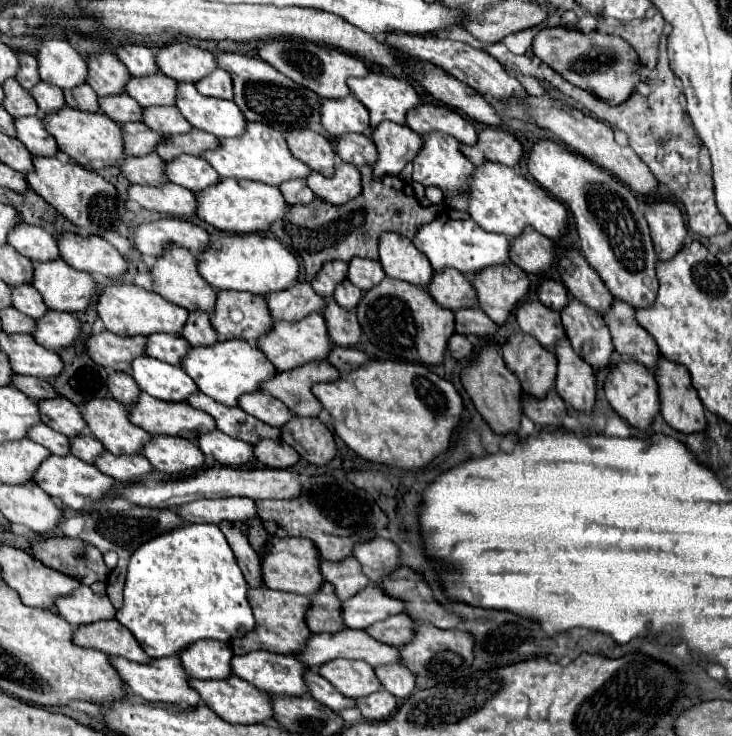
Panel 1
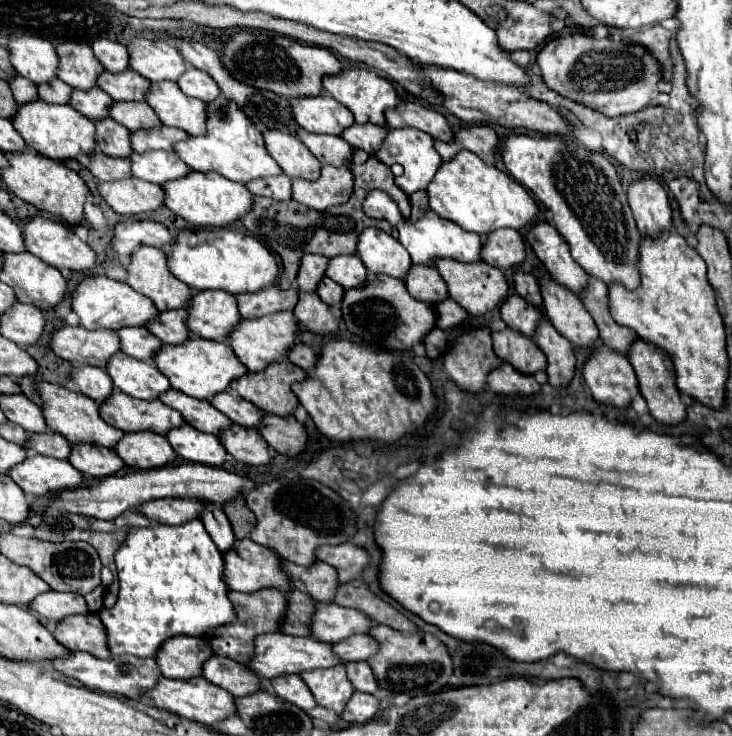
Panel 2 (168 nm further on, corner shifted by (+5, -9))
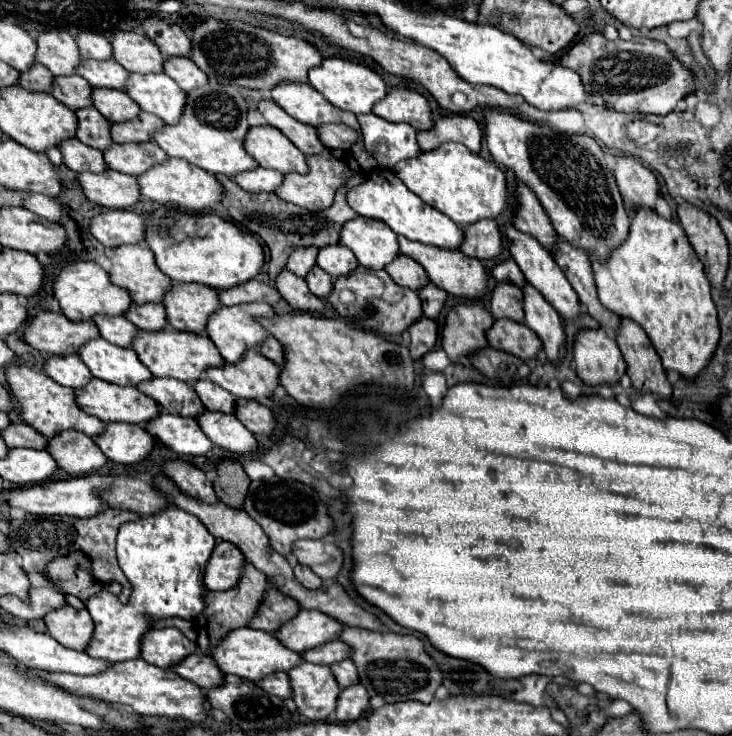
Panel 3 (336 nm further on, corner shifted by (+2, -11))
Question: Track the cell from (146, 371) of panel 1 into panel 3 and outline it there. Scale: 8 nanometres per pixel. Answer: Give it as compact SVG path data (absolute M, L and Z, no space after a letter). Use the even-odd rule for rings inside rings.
M103 338L81 346L79 356L95 378L117 386L137 386L141 382L153 380L153 374L139 360L133 348L119 348Z

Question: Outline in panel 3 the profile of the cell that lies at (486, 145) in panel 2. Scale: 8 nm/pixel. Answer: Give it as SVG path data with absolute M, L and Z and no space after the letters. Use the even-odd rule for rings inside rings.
M445 116L435 122L433 132L419 132L417 136L421 150L435 150L447 142L461 142L473 154L479 154L483 130L477 120L469 116Z

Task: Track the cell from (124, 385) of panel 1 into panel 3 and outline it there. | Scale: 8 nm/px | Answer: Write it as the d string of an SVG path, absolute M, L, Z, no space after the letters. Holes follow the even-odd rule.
M51 356L45 362L45 374L51 376L55 382L67 386L67 388L85 388L91 380L93 374L85 366L85 362L77 356Z

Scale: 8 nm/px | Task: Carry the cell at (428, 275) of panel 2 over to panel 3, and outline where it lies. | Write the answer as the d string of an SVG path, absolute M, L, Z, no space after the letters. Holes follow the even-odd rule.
M401 254L397 260L393 260L393 264L389 264L389 268L385 268L385 270L399 286L405 286L411 290L421 290L423 286L427 286L431 282L425 268L405 254Z

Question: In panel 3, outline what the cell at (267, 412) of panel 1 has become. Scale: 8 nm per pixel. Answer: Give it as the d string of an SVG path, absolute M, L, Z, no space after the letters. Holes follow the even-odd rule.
M203 380L201 384L195 384L195 392L199 394L199 398L207 410L223 412L223 414L235 414L237 400L229 392L225 392L223 388L217 388L217 384Z

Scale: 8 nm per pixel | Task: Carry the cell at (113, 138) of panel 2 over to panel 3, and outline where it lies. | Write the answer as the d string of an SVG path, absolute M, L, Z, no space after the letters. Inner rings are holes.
M83 108L75 112L79 118L79 128L77 128L77 138L101 152L105 152L113 140L111 140L111 122L97 112L97 108Z

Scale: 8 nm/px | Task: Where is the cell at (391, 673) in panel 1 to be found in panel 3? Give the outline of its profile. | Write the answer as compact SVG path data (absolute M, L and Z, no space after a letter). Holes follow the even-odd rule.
M343 660L341 664L333 664L331 666L337 682L341 688L349 688L353 684L359 684L359 674L357 674L357 666L353 660Z

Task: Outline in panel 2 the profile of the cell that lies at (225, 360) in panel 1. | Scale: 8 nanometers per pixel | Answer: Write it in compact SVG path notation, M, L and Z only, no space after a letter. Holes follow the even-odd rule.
M188 338L186 342L174 344L174 346L162 344L162 350L158 350L158 356L154 356L152 360L158 366L158 370L162 370L162 374L166 374L172 388L176 388L188 396L200 398L200 400L208 400L214 394L226 390L234 378L240 378L248 372L238 362L238 358L234 356L234 352L230 350L230 346L226 342L202 340L202 338Z

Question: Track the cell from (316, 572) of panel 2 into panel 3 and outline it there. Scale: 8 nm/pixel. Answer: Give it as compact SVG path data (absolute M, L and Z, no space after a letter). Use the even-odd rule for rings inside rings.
M295 564L295 578L309 590L317 590L323 586L323 580L313 570L309 570L309 566L303 564Z

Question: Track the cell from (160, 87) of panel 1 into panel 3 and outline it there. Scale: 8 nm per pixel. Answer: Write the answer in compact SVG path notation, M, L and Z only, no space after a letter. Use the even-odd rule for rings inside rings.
M83 60L81 68L77 68L77 74L83 76L93 88L115 88L115 90L123 90L131 76L131 72L127 72L115 60L105 62Z

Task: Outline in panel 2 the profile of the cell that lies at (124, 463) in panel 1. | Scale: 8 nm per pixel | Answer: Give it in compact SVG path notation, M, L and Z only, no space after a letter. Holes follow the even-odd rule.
M86 442L72 444L68 462L82 474L94 476L94 478L106 478L106 476L116 474L120 468L124 468L124 462L120 460L118 454L114 454L114 450L86 444Z

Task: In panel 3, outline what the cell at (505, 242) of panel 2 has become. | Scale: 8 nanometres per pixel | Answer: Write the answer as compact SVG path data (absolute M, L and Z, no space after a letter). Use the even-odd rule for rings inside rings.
M479 220L477 224L469 224L469 228L465 228L465 244L461 244L459 250L479 260L497 258L503 252L503 236L497 222Z

